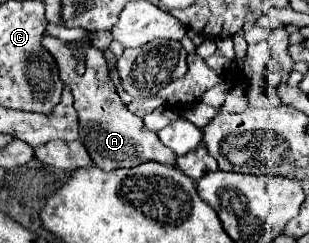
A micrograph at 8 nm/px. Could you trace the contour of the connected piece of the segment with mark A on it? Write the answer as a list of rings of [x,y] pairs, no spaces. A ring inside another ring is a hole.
[[[43,36],[43,46],[55,56],[61,80],[73,92],[73,98],[75,98],[73,108],[77,110],[77,116],[79,116],[79,142],[83,142],[95,166],[99,166],[101,170],[117,170],[117,168],[131,168],[149,160],[175,164],[175,154],[159,142],[155,132],[145,130],[141,118],[131,114],[127,106],[121,102],[121,98],[117,96],[115,84],[109,78],[109,72],[99,48],[89,46],[85,50],[87,70],[83,76],[77,76],[73,52],[65,46],[65,42],[51,36]]]

